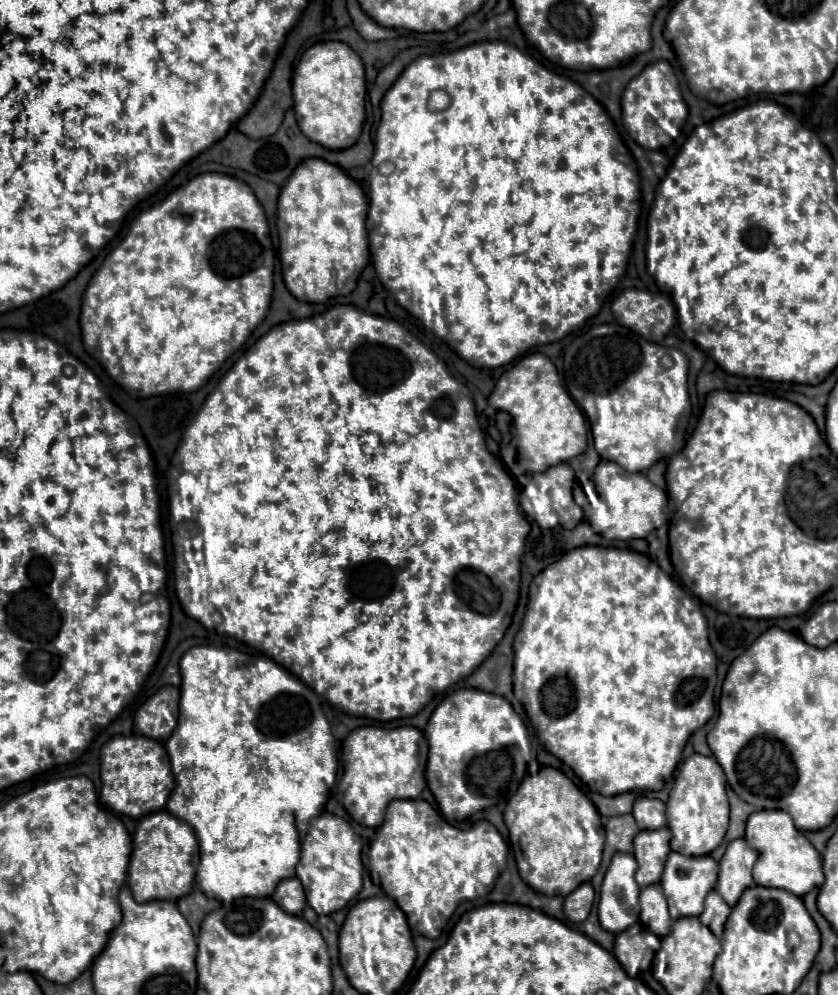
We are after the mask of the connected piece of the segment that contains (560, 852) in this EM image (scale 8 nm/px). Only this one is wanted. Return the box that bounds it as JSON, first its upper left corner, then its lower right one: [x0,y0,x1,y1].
[503,768,605,896]

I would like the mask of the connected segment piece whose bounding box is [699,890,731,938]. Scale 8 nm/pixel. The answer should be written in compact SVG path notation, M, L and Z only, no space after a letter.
M711 890L711 892L707 894L707 898L705 898L705 910L703 910L703 914L699 916L699 920L701 920L707 928L711 928L711 932L713 932L717 938L721 938L721 934L723 934L723 924L725 924L725 920L727 920L729 914L731 914L731 908L725 904L725 900L723 900L715 890Z

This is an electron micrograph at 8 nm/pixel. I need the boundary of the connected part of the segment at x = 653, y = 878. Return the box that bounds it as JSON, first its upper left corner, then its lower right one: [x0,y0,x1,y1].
[633,828,671,888]

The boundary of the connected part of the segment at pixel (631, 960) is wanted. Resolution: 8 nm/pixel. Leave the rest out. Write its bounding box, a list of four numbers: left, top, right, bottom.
[615,922,661,978]

